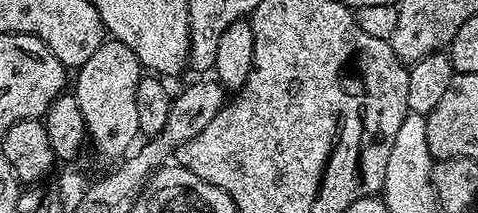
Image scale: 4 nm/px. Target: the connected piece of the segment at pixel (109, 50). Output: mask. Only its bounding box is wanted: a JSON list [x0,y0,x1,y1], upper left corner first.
[75,37,143,156]

